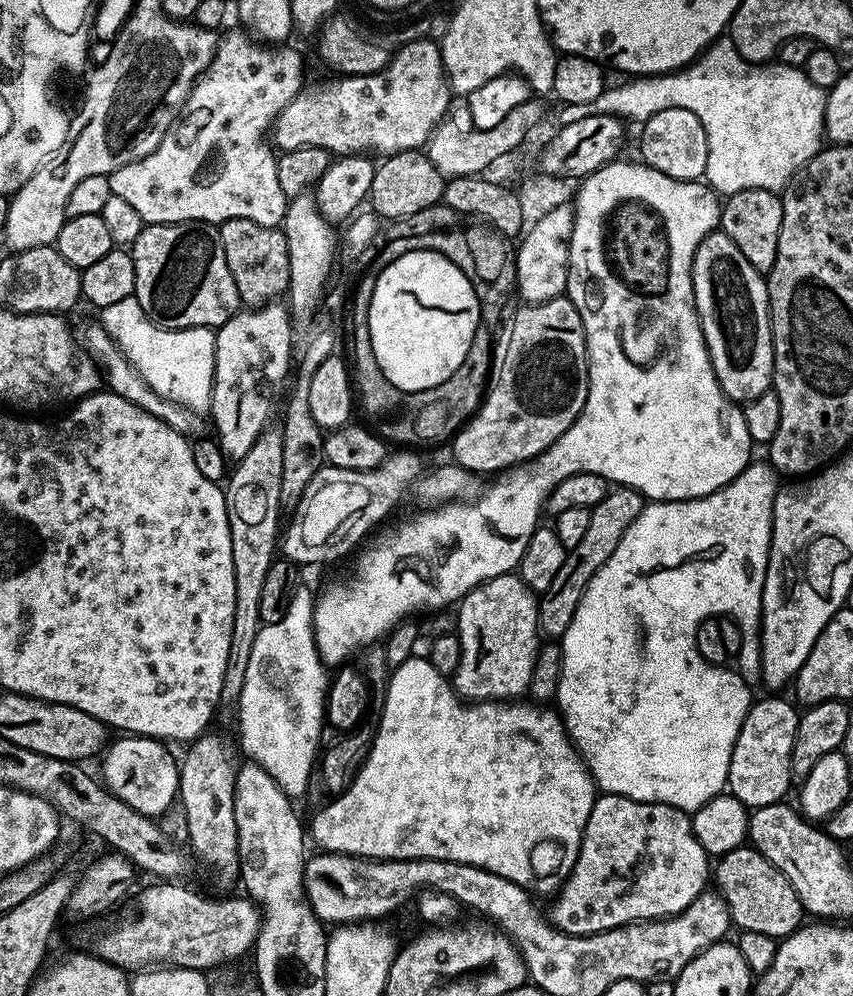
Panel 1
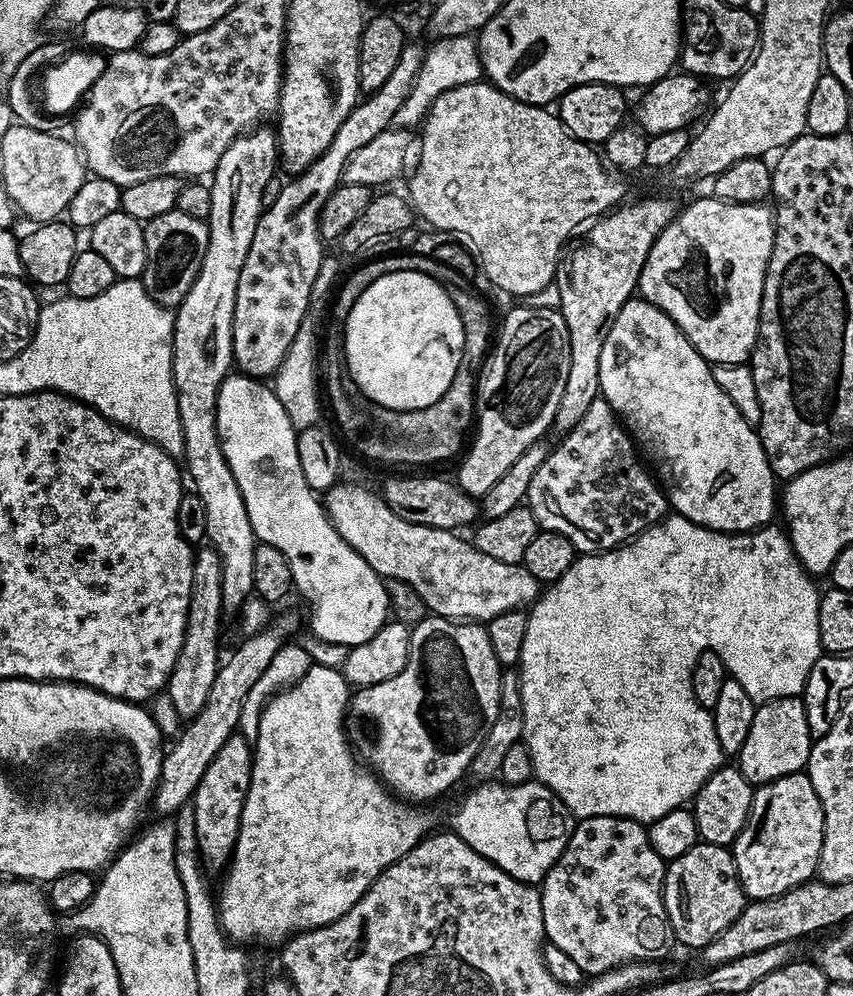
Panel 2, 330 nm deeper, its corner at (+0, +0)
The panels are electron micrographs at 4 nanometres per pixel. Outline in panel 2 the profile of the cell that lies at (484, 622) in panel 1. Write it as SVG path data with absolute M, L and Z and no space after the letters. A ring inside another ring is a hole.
M429 614L411 629L406 666L386 682L356 688L351 693L344 718L348 743L355 755L374 770L393 793L416 802L432 800L451 784L458 783L464 772L466 776L474 754L478 754L482 742L486 742L486 734L490 734L490 726L494 726L494 718L498 718L501 675L501 662L494 654L494 646L490 646L483 623L457 622Z

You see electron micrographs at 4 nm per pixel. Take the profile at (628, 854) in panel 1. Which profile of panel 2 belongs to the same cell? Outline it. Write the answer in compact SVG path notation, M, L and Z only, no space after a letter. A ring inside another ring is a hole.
M586 816L573 827L572 837L568 845L562 850L558 862L545 874L542 883L539 885L540 901L542 902L542 918L544 919L544 935L554 946L558 946L565 952L566 958L574 958L581 973L589 977L602 974L612 968L618 968L622 964L628 964L631 960L660 960L664 958L671 948L674 948L674 937L672 927L666 914L664 905L664 870L666 861L660 857L650 846L648 829L639 820L632 820L629 816Z

